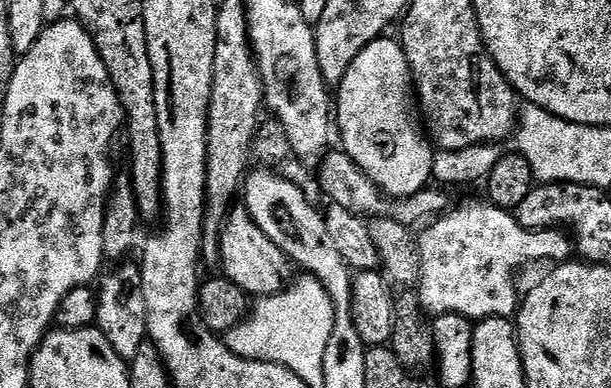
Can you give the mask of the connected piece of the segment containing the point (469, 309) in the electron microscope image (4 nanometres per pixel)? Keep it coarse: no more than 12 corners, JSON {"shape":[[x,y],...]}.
{"shape":[[488,200],[417,237],[421,307],[512,318],[517,272],[574,256]]}

